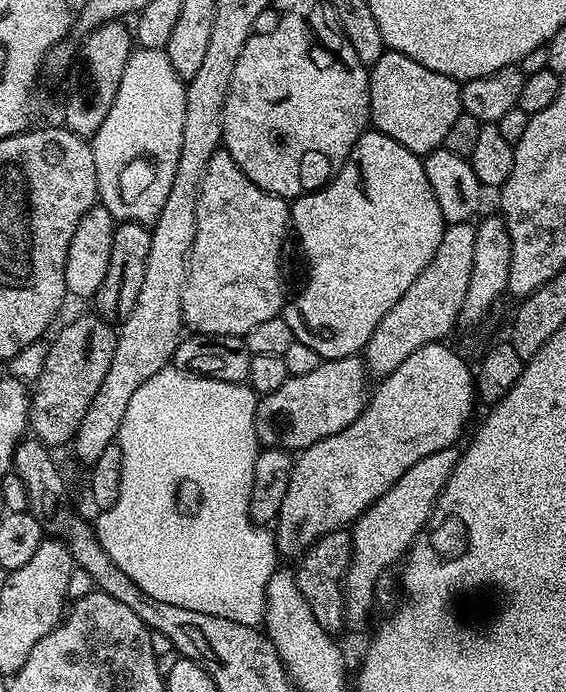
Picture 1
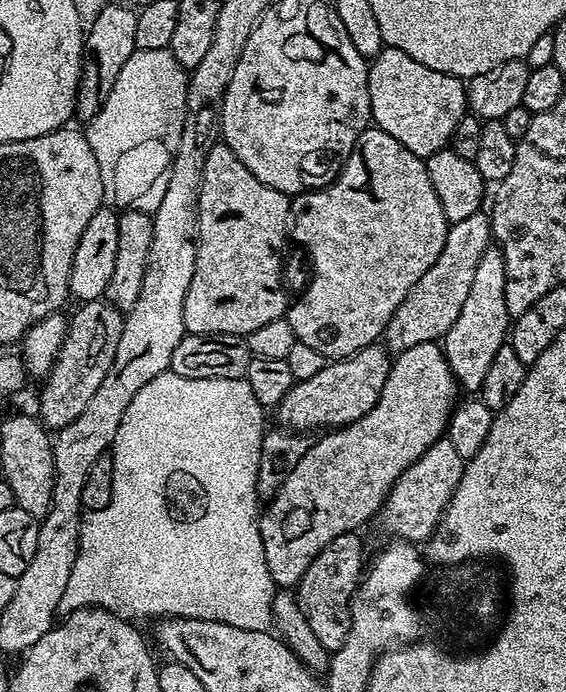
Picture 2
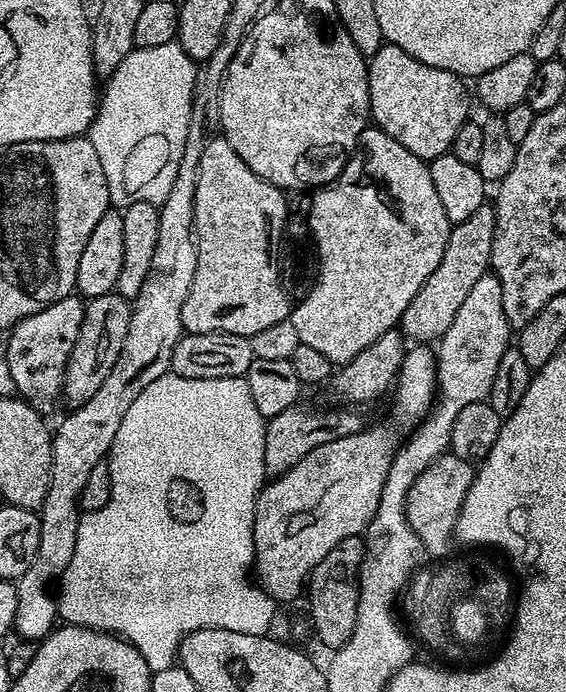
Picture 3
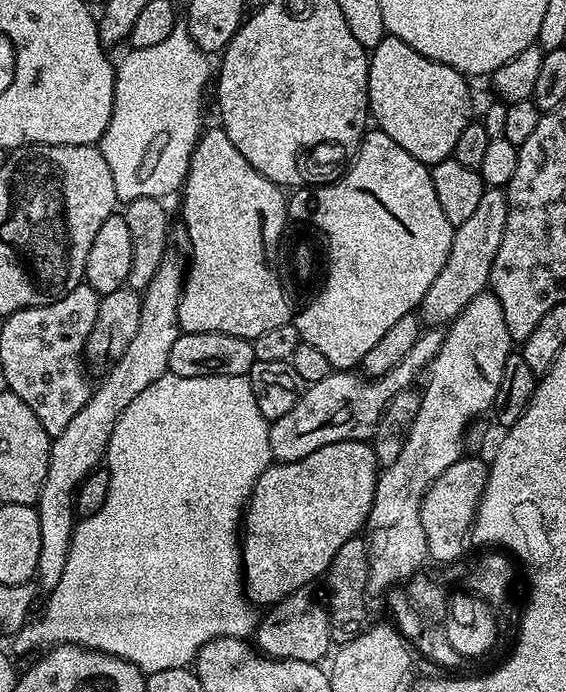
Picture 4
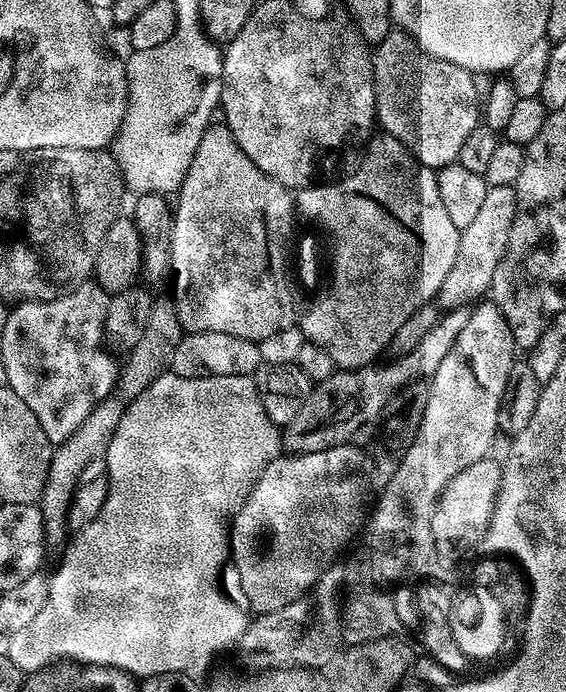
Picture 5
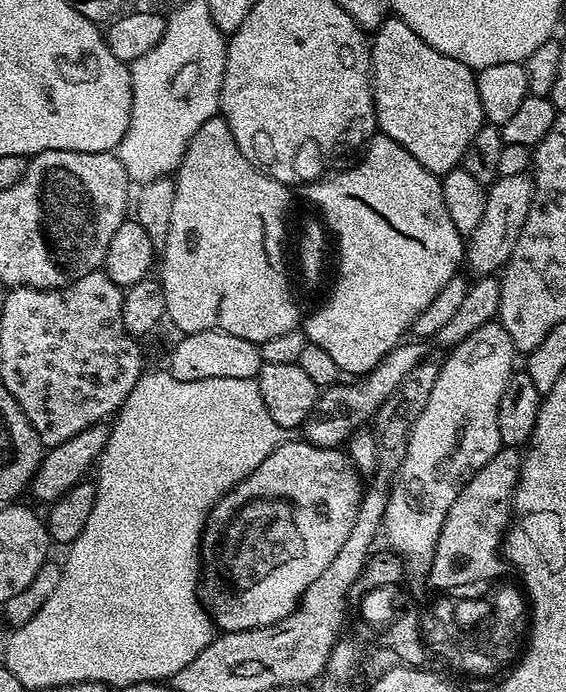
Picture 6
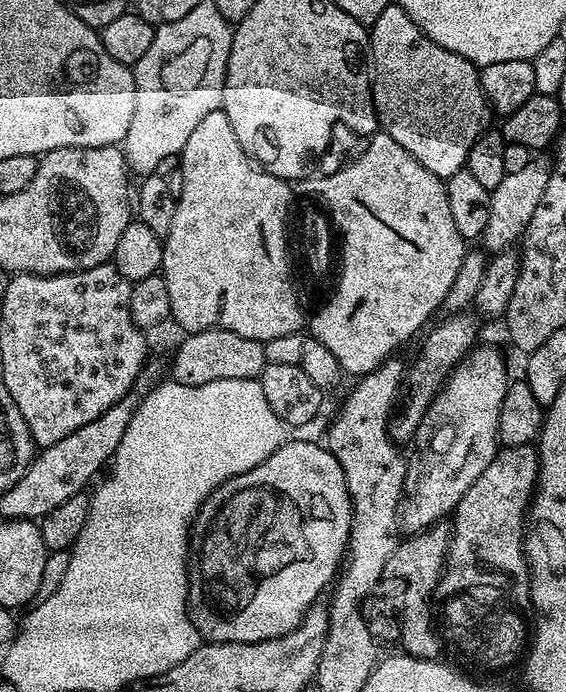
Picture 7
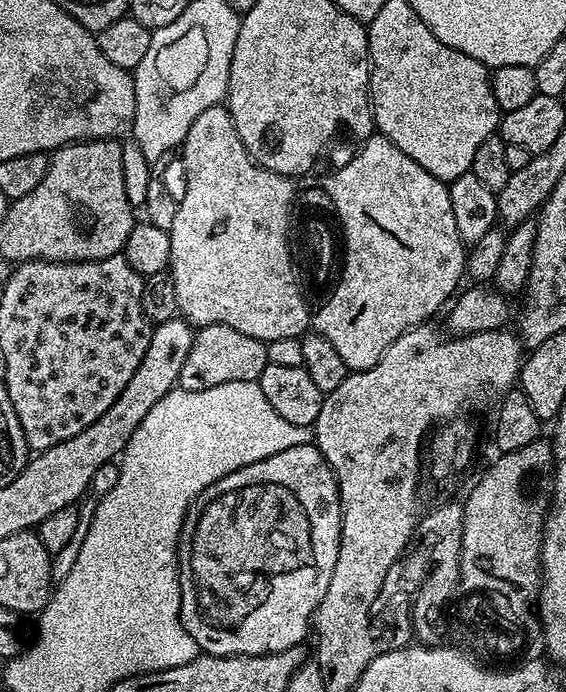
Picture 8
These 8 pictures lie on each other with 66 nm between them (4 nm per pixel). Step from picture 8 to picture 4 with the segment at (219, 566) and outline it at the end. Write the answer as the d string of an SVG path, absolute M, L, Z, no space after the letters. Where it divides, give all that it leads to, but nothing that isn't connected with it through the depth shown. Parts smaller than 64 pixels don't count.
M347 440L346 442L334 442L330 446L322 446L322 450L314 450L314 454L310 454L306 458L302 458L298 462L290 462L282 464L273 463L258 478L256 488L253 490L251 497L246 505L246 511L242 517L242 584L246 589L246 596L253 605L275 606L281 604L287 596L297 595L307 586L311 580L316 580L321 575L327 573L330 562L334 558L334 554L338 554L338 549L342 547L342 542L353 539L357 535L356 532L365 527L368 522L368 515L372 509L374 502L374 490L376 489L376 478L378 475L378 465L376 463L376 455L372 449L371 443L367 440Z

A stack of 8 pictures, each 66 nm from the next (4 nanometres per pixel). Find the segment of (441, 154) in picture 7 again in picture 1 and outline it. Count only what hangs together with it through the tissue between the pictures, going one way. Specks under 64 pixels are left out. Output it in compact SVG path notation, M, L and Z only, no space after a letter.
M385 50L378 62L370 65L368 93L370 94L370 124L375 131L394 138L406 150L427 154L444 143L454 118L461 114L461 85L446 74L434 74L426 66L418 66L414 58Z

